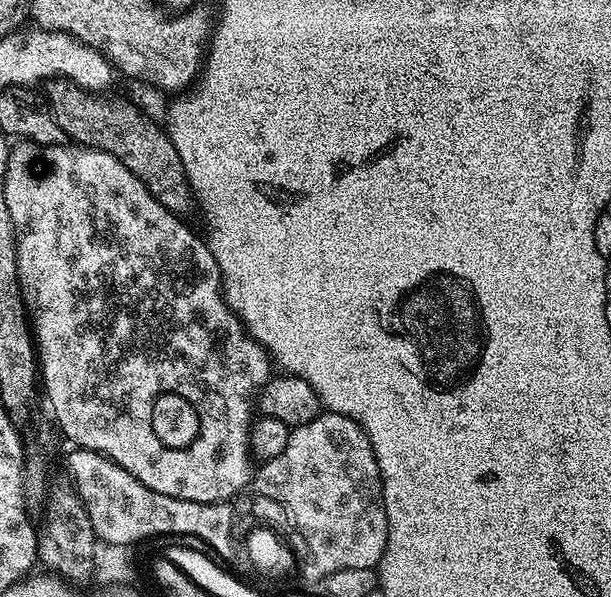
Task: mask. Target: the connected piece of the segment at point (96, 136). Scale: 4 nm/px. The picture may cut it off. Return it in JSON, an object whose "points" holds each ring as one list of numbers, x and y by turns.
{"points":[[66,78,48,79,43,89,49,97,48,109,54,120,63,128,66,139,72,140,78,146,87,146,90,150,102,150,115,156,119,164,123,164,131,173,139,176,139,180,149,189,151,196,155,196,155,200,159,200,159,204,163,204,163,208,167,208,172,214,185,216,189,206,191,210,193,194,189,191,187,172,183,168,183,160,179,160,179,152,175,152,175,144,171,144,168,133,162,127,160,130,139,107,132,106,121,98,105,98,109,96,101,92,85,90,84,87,69,82]]}

